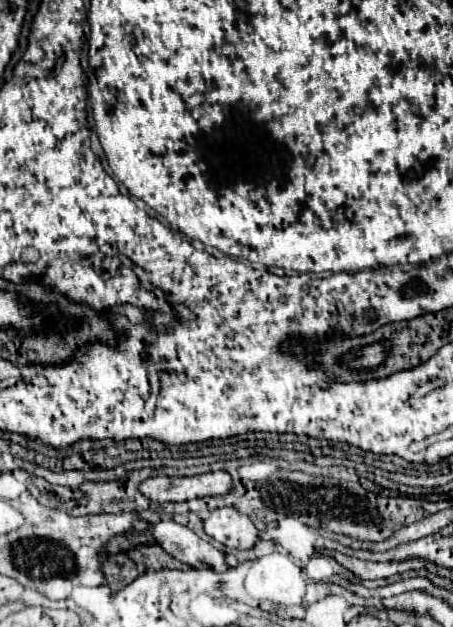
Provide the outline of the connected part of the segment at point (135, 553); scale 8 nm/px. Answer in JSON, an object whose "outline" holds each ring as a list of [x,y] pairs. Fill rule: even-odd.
{"outline":[[[158,544],[136,546],[136,548],[130,548],[126,554],[128,554],[130,560],[134,560],[142,568],[154,568],[154,570],[162,570],[162,568],[186,570],[188,568],[186,564],[182,564],[176,558],[172,558],[170,554],[166,554]]]}

